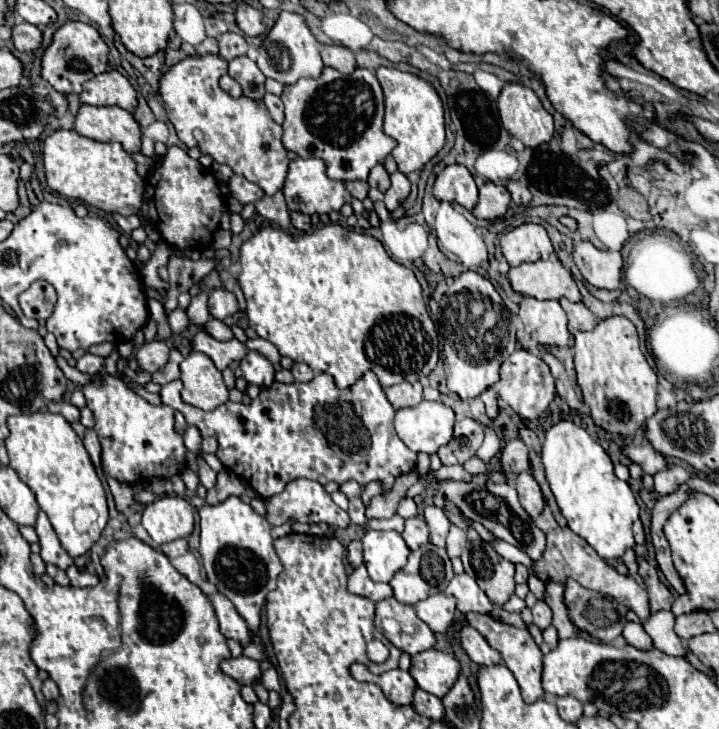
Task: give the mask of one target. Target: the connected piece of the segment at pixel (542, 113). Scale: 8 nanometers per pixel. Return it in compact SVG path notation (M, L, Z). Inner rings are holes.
M519 82L503 86L499 116L505 130L519 138L527 148L537 148L553 138L553 116L543 108L535 92Z

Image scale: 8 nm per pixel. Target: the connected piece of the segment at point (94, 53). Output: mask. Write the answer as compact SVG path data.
M65 22L53 36L53 44L43 54L43 78L59 92L79 94L83 84L107 70L109 48L95 26L85 22Z

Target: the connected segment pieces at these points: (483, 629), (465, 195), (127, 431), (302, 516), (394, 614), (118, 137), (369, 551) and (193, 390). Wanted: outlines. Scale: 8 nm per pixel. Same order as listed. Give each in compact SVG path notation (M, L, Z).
M469 612L467 614L467 624L473 626L475 630L479 630L479 634L487 640L487 644L503 656L503 662L513 672L513 676L515 676L515 680L521 688L523 700L527 704L543 698L543 694L545 694L543 688L541 688L541 658L543 658L543 654L541 654L539 646L535 644L535 640L531 638L531 634L525 628L519 630L511 624L495 620L491 614L479 614L479 612Z
M463 164L447 166L433 184L433 194L437 200L457 202L467 210L477 204L477 186L473 174Z
M107 376L83 386L87 406L95 416L95 432L101 442L101 462L107 476L119 482L143 482L149 478L171 478L183 470L185 444L175 432L171 406L153 406L131 390L123 380Z
M297 478L293 482L289 482L285 486L285 490L277 496L271 496L269 500L265 500L267 506L267 520L273 526L279 526L283 522L287 522L289 518L295 518L297 522L307 522L307 524L317 524L317 522L325 522L325 524L333 524L337 528L347 528L349 526L349 516L345 510L341 510L331 496L325 492L325 488L309 478Z
M387 598L375 604L375 628L403 652L411 656L435 646L435 634L421 622L411 606Z
M83 104L75 116L75 130L97 142L119 142L129 154L141 152L141 128L123 108Z
M369 530L363 534L361 542L367 572L375 582L389 582L395 572L399 572L407 564L407 556L411 554L403 536L395 530Z
M191 352L181 362L181 382L185 386L181 392L183 402L199 410L207 412L227 402L227 386L223 376L207 354Z

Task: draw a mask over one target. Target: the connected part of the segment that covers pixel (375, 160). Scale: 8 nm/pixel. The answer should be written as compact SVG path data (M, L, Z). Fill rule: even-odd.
M323 68L319 78L301 78L283 88L285 104L283 146L301 158L317 156L327 166L331 180L367 180L375 164L383 164L397 142L383 132L383 90L367 68L355 68L349 76L335 68Z

